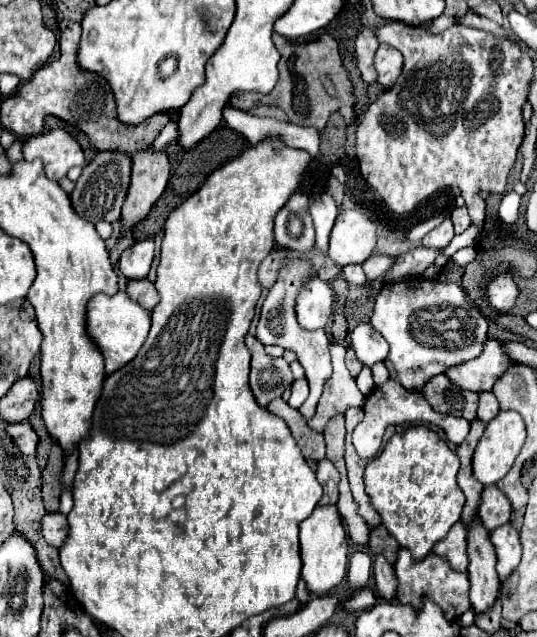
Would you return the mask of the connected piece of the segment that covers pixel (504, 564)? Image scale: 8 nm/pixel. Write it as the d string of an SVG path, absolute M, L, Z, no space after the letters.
M503 524L503 526L495 528L489 534L489 538L491 538L491 544L495 546L499 578L505 580L505 576L509 576L509 572L513 572L521 560L519 532L511 524Z

